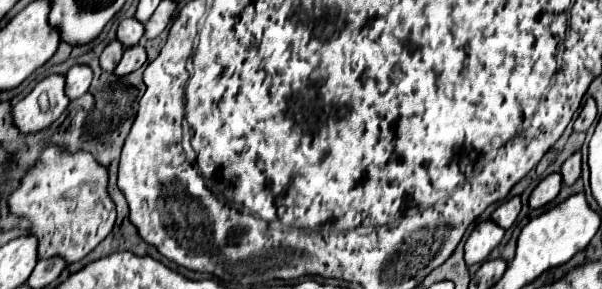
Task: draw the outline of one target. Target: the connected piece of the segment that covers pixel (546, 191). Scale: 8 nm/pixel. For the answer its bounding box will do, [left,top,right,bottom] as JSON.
[529,173,561,209]

